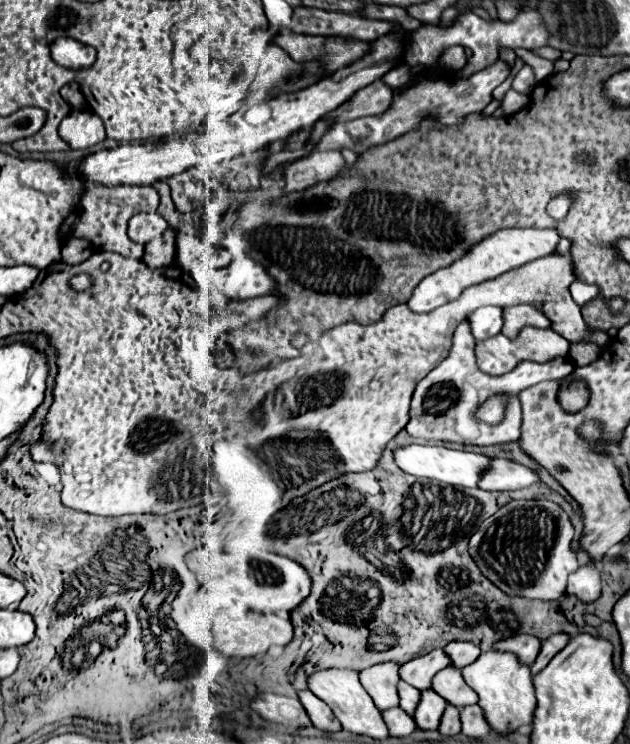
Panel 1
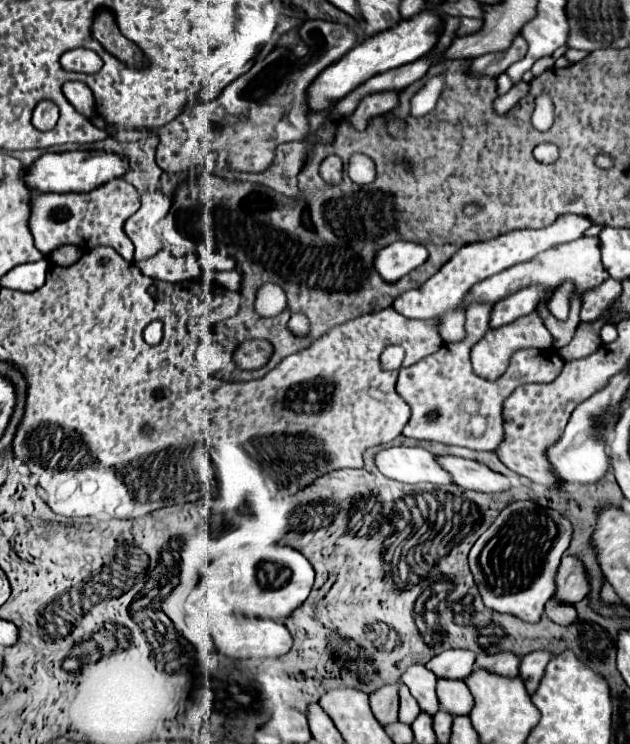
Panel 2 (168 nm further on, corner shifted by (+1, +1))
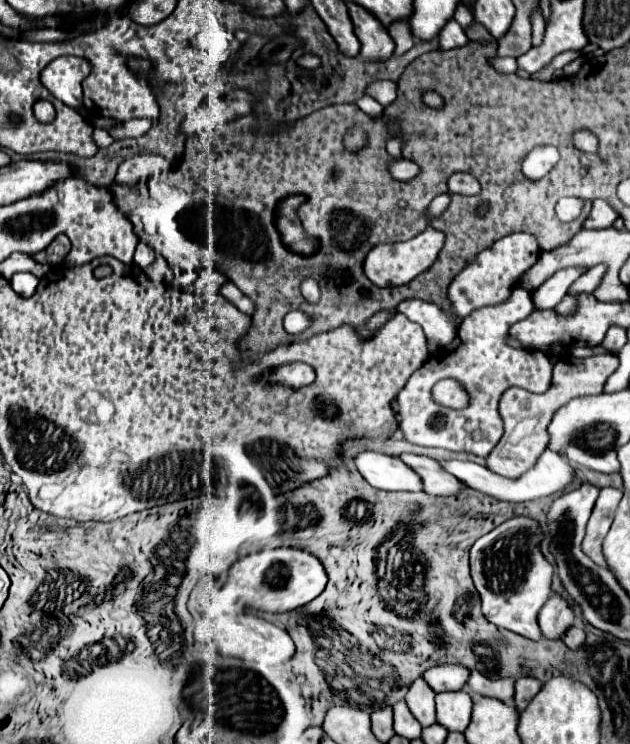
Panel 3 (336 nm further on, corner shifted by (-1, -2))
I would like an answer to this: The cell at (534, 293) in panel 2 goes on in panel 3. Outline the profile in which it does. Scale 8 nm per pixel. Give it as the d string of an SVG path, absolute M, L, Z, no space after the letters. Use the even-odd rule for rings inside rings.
M570 266L570 268L562 268L558 272L554 272L538 290L532 292L534 308L544 310L544 308L556 306L566 296L566 290L570 288L570 284L576 278L580 278L584 272L586 272L586 268L580 268L580 266Z

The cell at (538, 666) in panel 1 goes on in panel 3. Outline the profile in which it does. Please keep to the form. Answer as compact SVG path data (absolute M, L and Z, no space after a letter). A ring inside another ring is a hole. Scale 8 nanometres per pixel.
M520 678L520 680L516 680L514 708L518 712L522 712L530 704L530 700L536 696L538 690L540 690L540 682L536 682L534 678Z

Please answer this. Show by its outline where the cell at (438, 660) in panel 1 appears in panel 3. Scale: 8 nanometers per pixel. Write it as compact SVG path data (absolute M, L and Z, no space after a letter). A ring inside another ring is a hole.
M418 678L412 686L410 686L410 690L408 690L408 694L406 694L406 704L408 704L408 708L410 708L410 712L412 712L412 716L422 724L422 726L432 726L434 722L436 722L436 708L434 708L434 690L432 688L428 688L428 684L422 680L422 678Z

